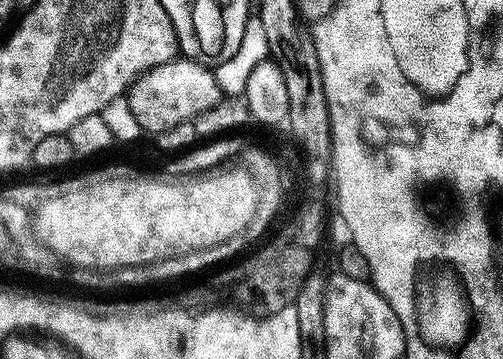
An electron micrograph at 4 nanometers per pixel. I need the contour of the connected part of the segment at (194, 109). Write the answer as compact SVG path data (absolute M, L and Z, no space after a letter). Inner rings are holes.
M177 58L141 74L128 89L126 97L142 132L155 134L170 130L170 126L178 126L178 122L191 121L212 106L218 106L222 93L217 73L209 65Z

